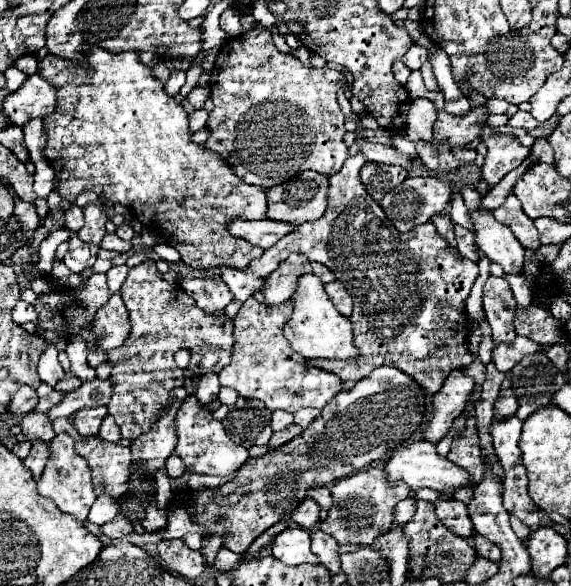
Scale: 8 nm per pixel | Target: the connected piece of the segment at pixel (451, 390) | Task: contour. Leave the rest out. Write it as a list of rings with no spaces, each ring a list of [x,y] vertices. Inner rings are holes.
[[[463,368],[451,370],[443,388],[433,396],[435,410],[429,420],[427,430],[423,432],[425,440],[437,444],[447,434],[451,422],[465,410],[465,404],[469,400],[473,386],[475,386],[473,378],[467,376]]]

